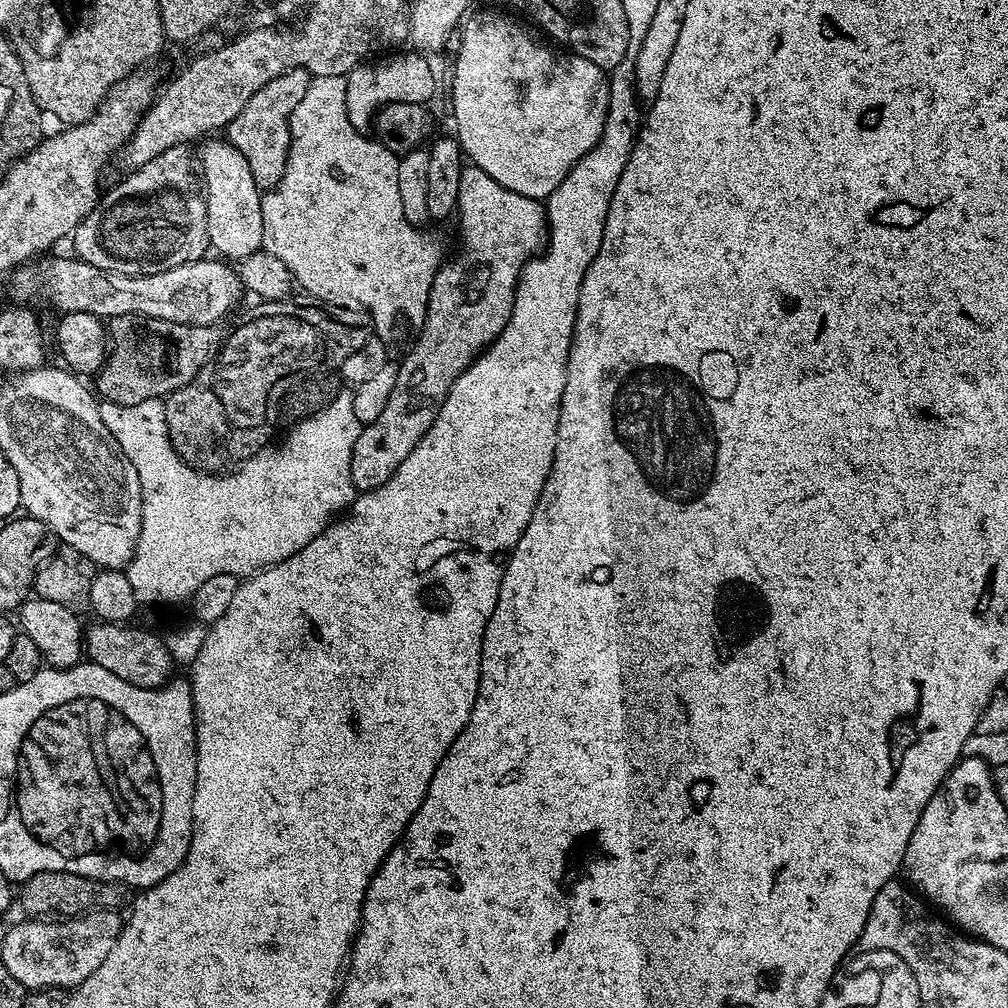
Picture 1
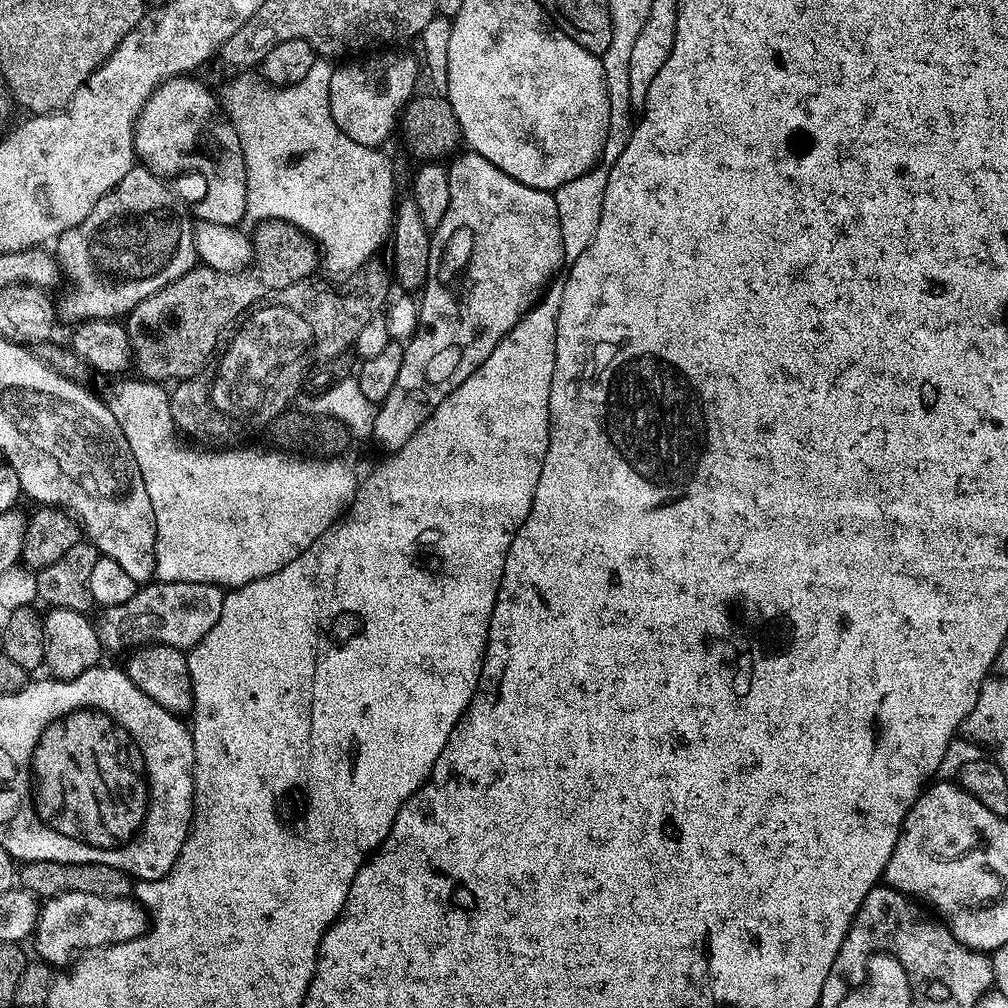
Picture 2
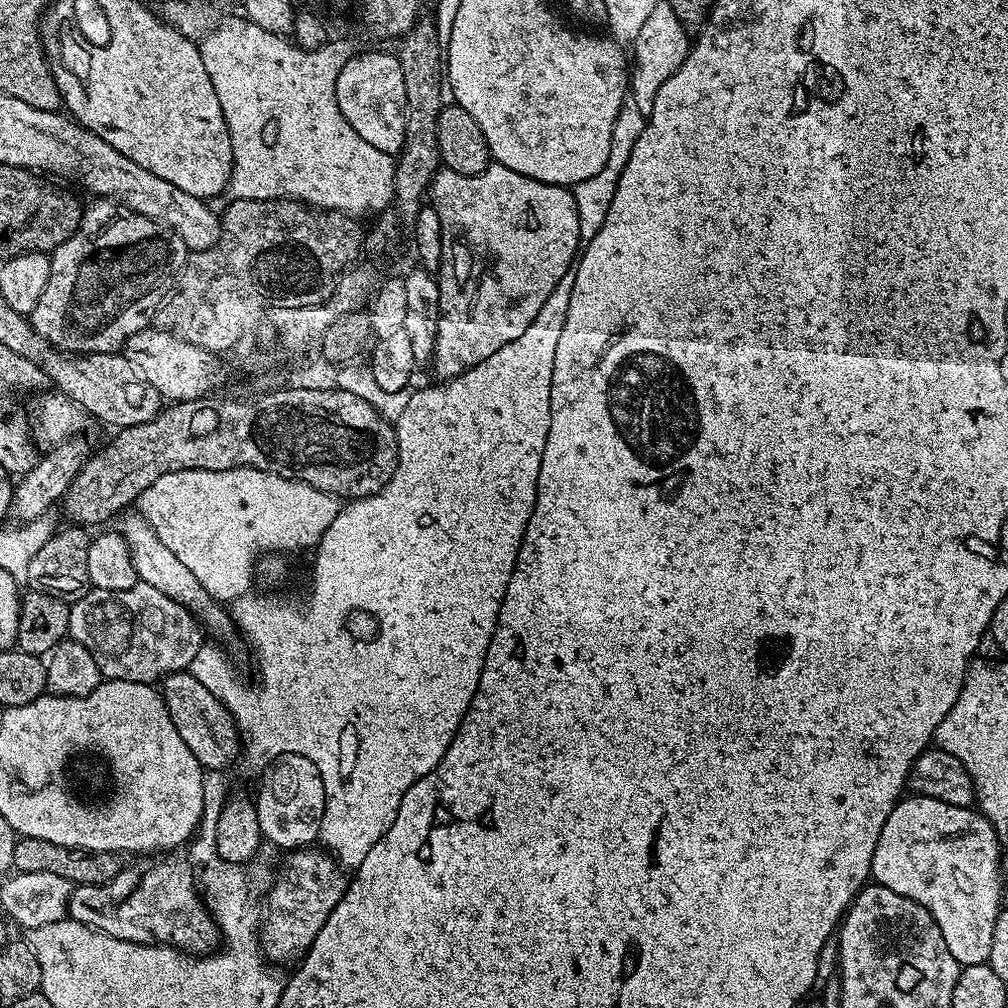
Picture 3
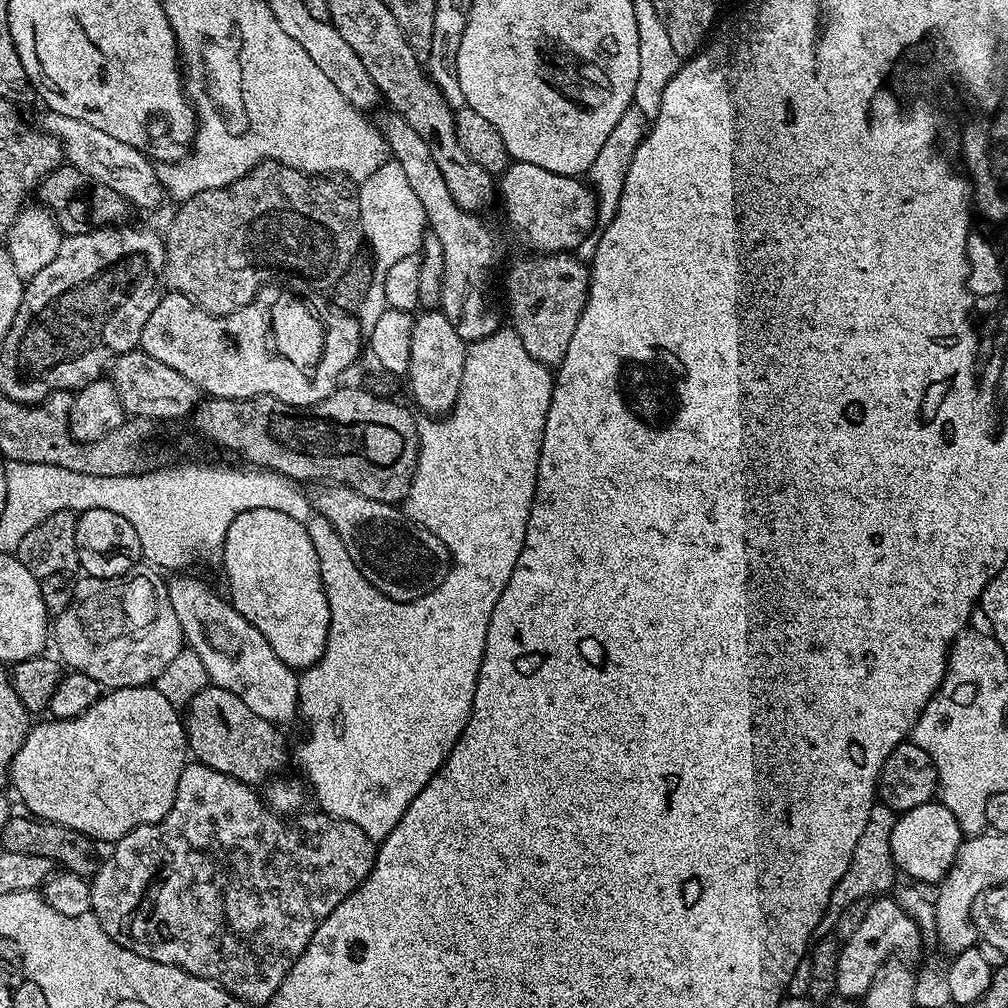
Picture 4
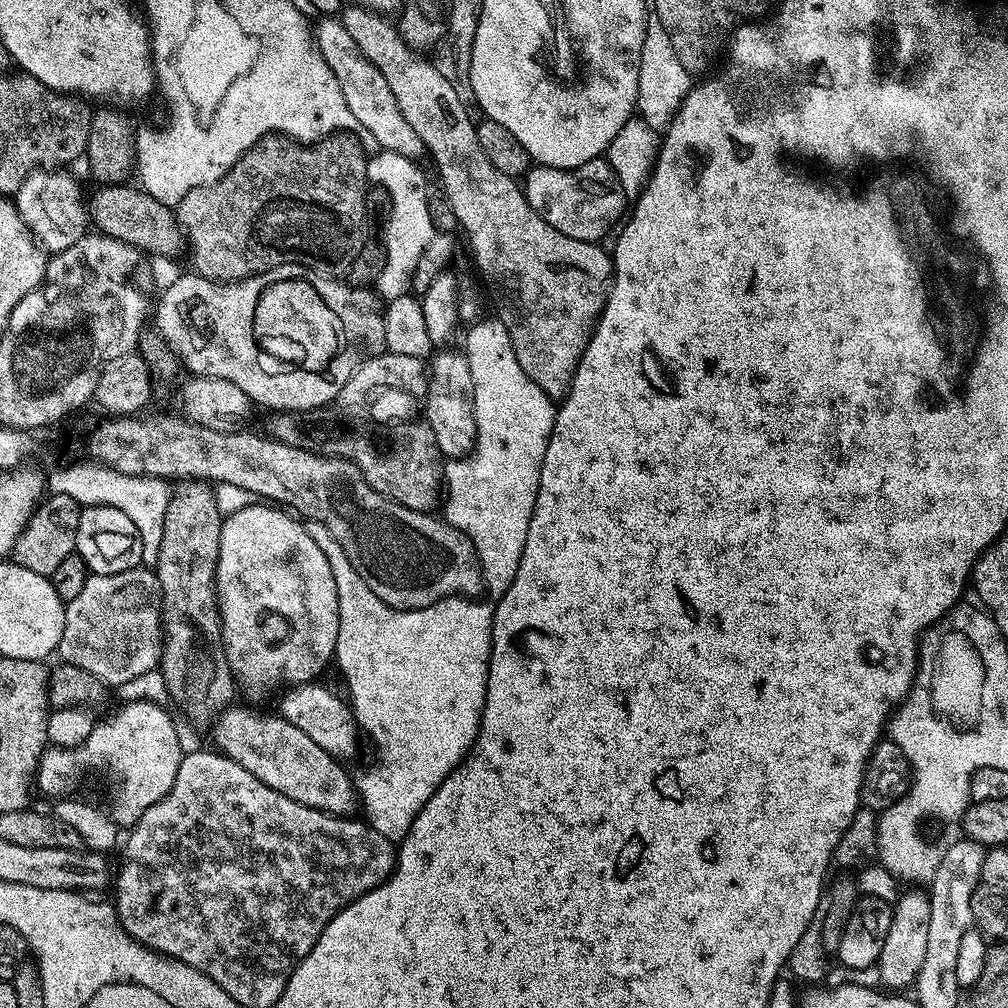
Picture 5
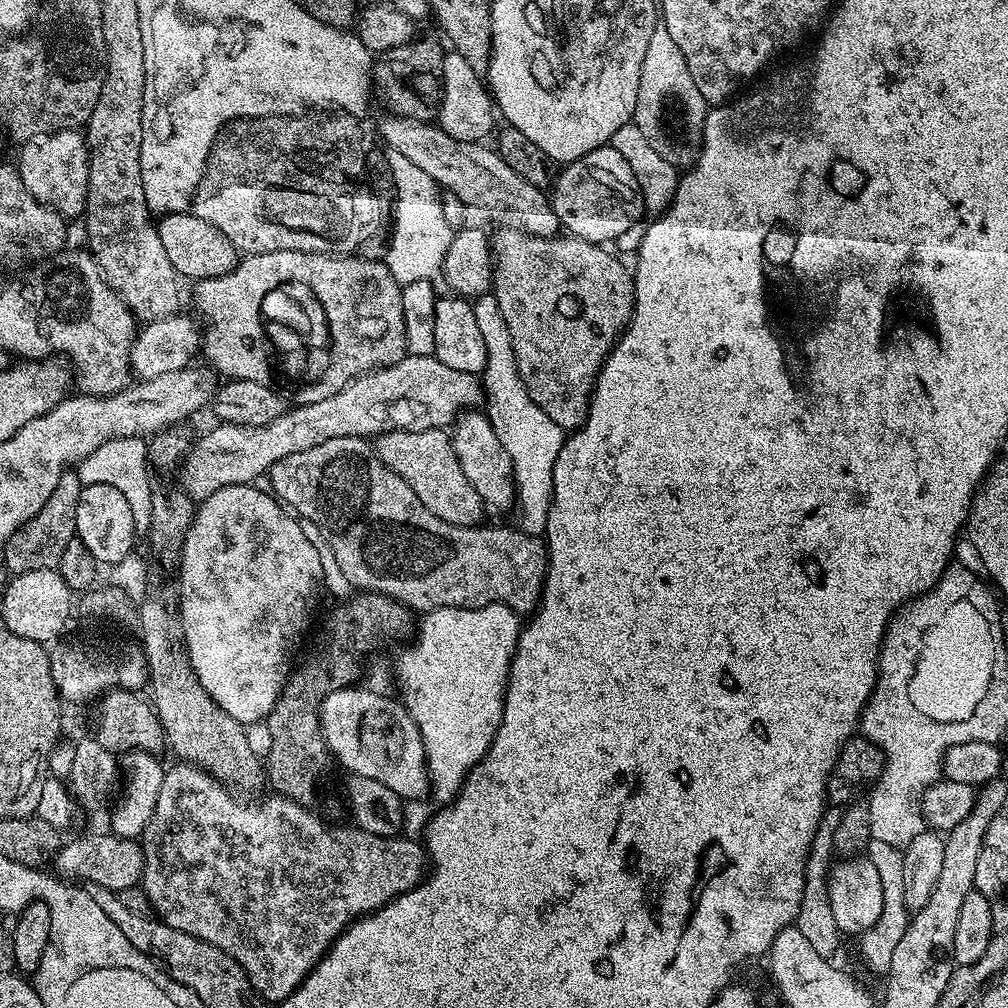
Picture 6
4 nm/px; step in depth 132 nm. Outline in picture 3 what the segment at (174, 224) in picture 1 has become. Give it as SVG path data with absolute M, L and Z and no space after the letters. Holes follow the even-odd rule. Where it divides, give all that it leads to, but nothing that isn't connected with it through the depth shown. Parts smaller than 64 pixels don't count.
M111 198L93 199L93 204L83 209L80 217L80 228L70 238L66 238L66 242L62 242L52 251L50 259L50 278L46 282L46 290L42 290L42 298L38 298L38 304L34 306L30 319L34 330L46 338L46 342L56 345L57 348L66 352L115 352L121 349L129 338L134 334L138 334L138 330L149 327L153 323L154 317L157 315L158 309L165 303L166 297L169 295L170 289L175 285L176 278L180 274L181 268L184 267L184 261L188 259L190 250L182 242L182 238L178 238L178 234L173 228L167 228L164 224L154 222L150 218L146 218L142 214L138 214L134 210L130 210L126 205L121 204L119 200Z

